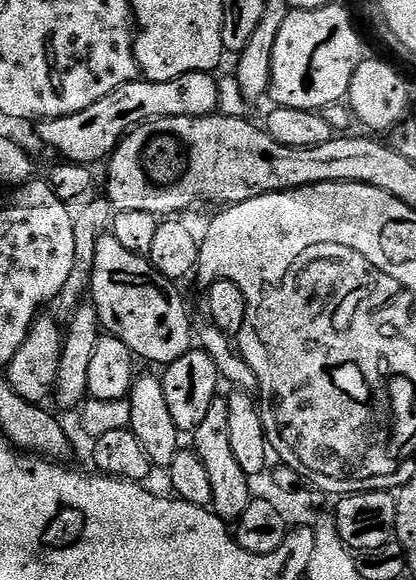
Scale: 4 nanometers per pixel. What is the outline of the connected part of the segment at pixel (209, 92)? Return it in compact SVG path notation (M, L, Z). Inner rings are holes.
M193 72L168 82L152 82L139 78L129 80L124 86L112 90L112 94L88 106L88 110L80 110L71 116L58 116L54 120L42 120L37 125L38 136L56 155L63 156L63 161L75 166L94 166L97 160L105 161L113 156L118 143L142 124L149 124L152 120L163 120L166 116L212 116L218 111L218 80L211 73Z

